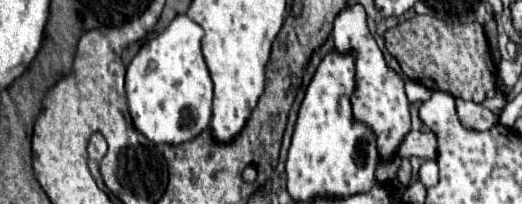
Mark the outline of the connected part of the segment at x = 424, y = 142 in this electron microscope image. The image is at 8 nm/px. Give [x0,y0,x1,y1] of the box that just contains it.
[399,131,437,159]

